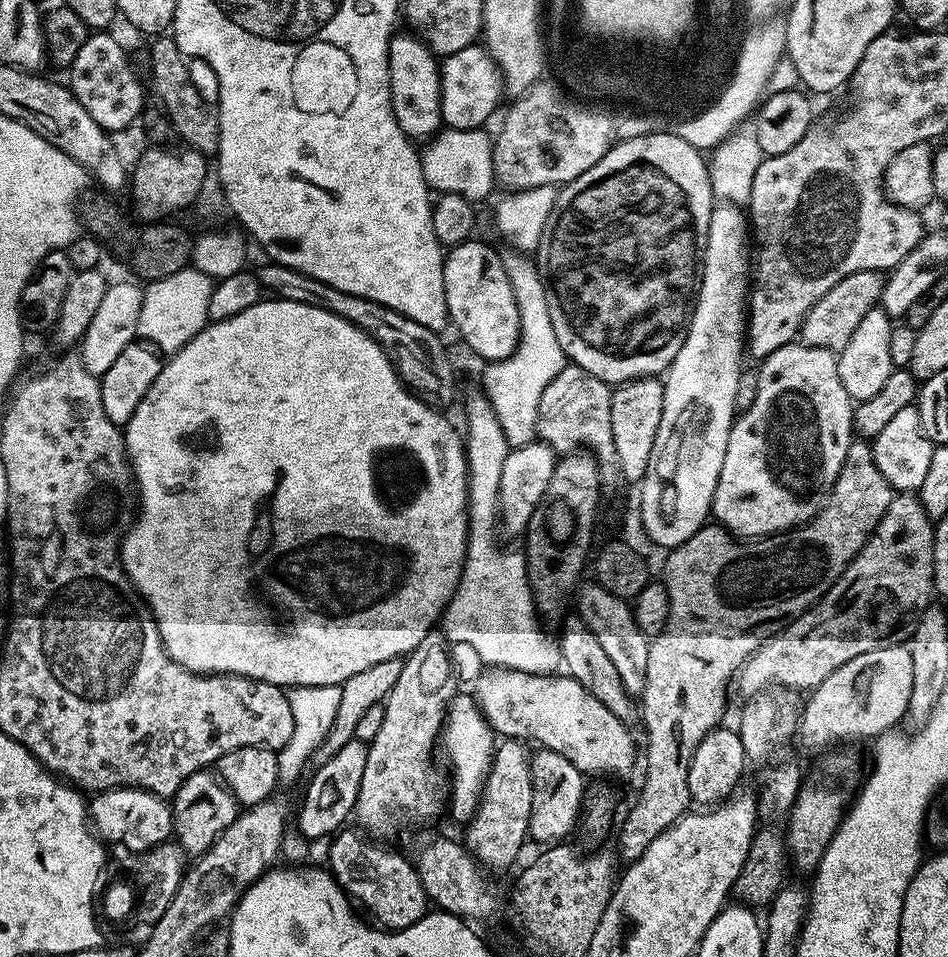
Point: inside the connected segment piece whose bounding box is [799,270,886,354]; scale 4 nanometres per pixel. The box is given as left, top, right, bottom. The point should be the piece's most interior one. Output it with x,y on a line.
831,322

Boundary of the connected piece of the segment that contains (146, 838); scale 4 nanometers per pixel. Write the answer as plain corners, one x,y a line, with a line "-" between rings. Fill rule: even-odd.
111,788
97,792
88,804
88,815
91,827
101,841
109,845
124,843
125,849
133,852
149,852
165,843
174,832
171,803
144,788

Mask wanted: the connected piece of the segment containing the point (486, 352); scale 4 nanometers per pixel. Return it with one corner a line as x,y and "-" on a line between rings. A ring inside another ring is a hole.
479,238
467,240
458,246
447,249
444,257
444,285
446,286
446,306
448,307
448,319
451,327
453,329
456,327
457,330
460,331
461,338
468,343
468,348
473,352
474,355
481,356
481,361
491,362
493,360
504,360
507,356
510,356
513,352
515,352
516,347
520,345
520,319
518,318
518,302
514,298
514,290
510,290
510,278
506,274
504,257
499,251
496,253
490,245
483,244

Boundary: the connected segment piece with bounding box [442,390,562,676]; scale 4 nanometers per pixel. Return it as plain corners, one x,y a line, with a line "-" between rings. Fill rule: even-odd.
475,391
464,400
464,424
468,427
468,436
466,432
468,546
464,555
464,569
460,575
460,581
447,608
444,609
442,617
444,639
452,646
469,644
476,651
477,658
482,662
481,665
547,676
561,667
560,646
555,639
551,640
544,633
545,625
536,611
536,600
532,596
532,587
528,581
528,563
523,551
503,552
500,549
501,537
498,535
498,529
500,528
502,465
506,462
506,454
510,449
506,442
506,434
502,434
502,422
498,422
498,414
494,414
494,406
484,396
483,391

